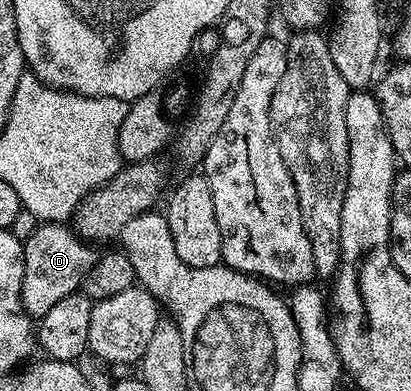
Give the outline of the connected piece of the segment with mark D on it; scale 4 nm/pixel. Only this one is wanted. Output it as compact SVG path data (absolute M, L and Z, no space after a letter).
M40 223L37 224L34 235L24 242L24 270L22 271L22 295L20 304L23 312L33 319L39 319L54 307L54 303L60 302L66 295L77 292L83 286L84 275L92 269L97 259L97 254L92 253L93 246L85 243L76 236L75 232L64 223Z

